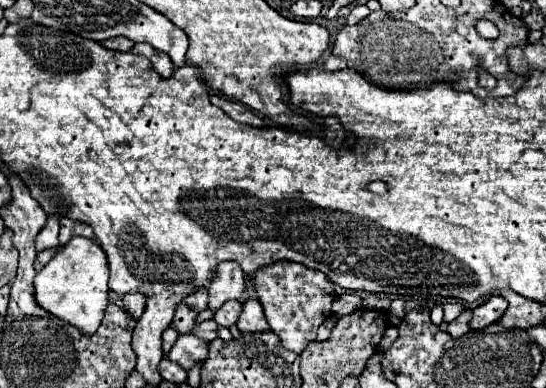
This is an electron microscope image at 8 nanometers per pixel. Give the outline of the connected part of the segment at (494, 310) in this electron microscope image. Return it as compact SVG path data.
M492 295L484 303L480 303L476 309L472 309L472 329L484 329L486 325L500 319L502 311L508 307L508 301L502 295Z

